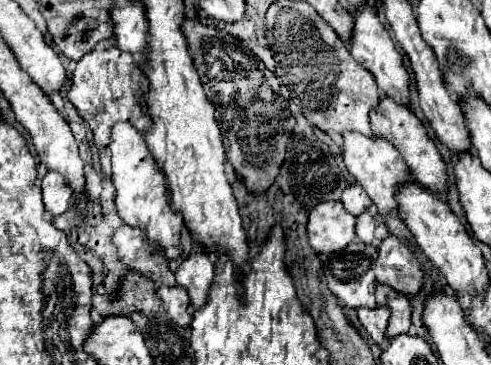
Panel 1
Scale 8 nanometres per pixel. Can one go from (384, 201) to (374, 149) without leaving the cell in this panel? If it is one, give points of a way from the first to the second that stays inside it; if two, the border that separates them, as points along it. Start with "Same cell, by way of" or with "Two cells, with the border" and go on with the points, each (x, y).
Same cell, by way of (382, 200)

